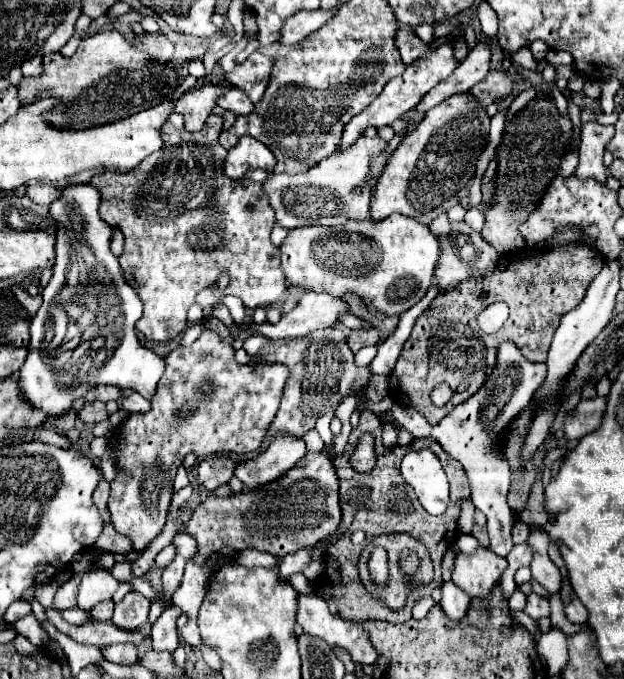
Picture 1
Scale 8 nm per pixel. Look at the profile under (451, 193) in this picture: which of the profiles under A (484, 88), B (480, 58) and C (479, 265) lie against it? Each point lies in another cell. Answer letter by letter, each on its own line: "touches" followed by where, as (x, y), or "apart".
A: touches (476, 100)
B: touches (446, 99)
C: touches (436, 217)

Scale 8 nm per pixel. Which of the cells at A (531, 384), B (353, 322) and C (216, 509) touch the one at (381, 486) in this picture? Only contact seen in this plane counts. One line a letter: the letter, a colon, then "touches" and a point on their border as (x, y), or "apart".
A: touches (454, 458)
B: apart
C: touches (338, 496)

